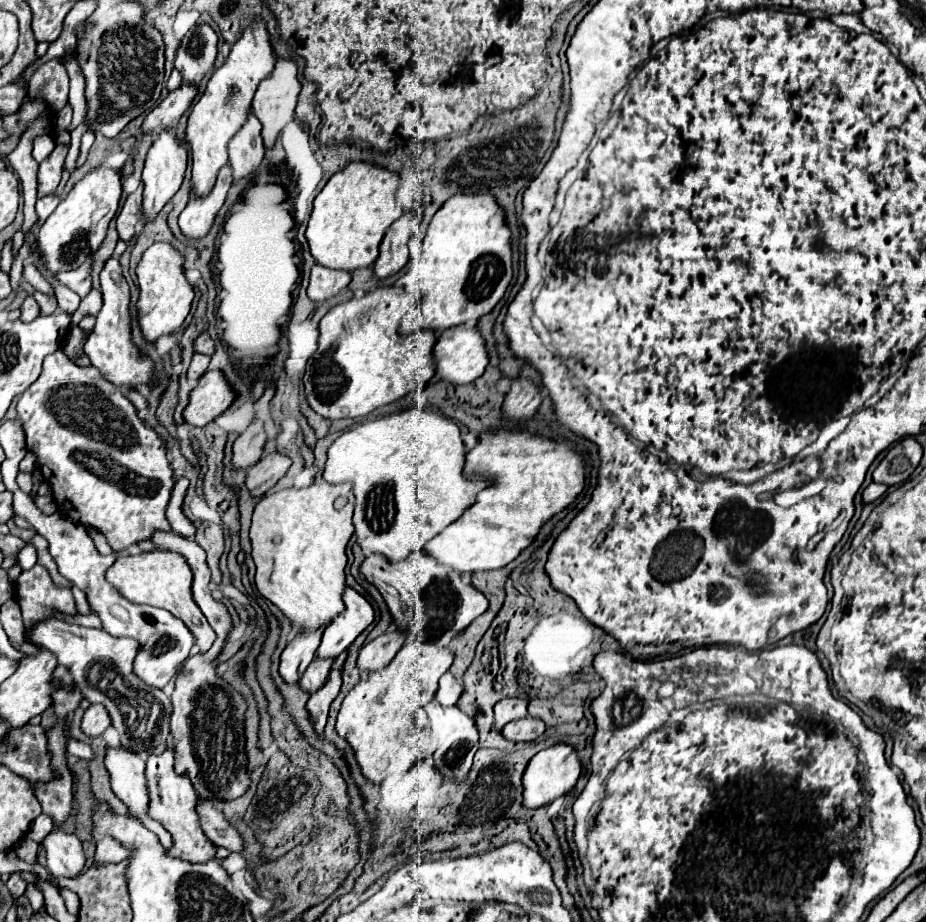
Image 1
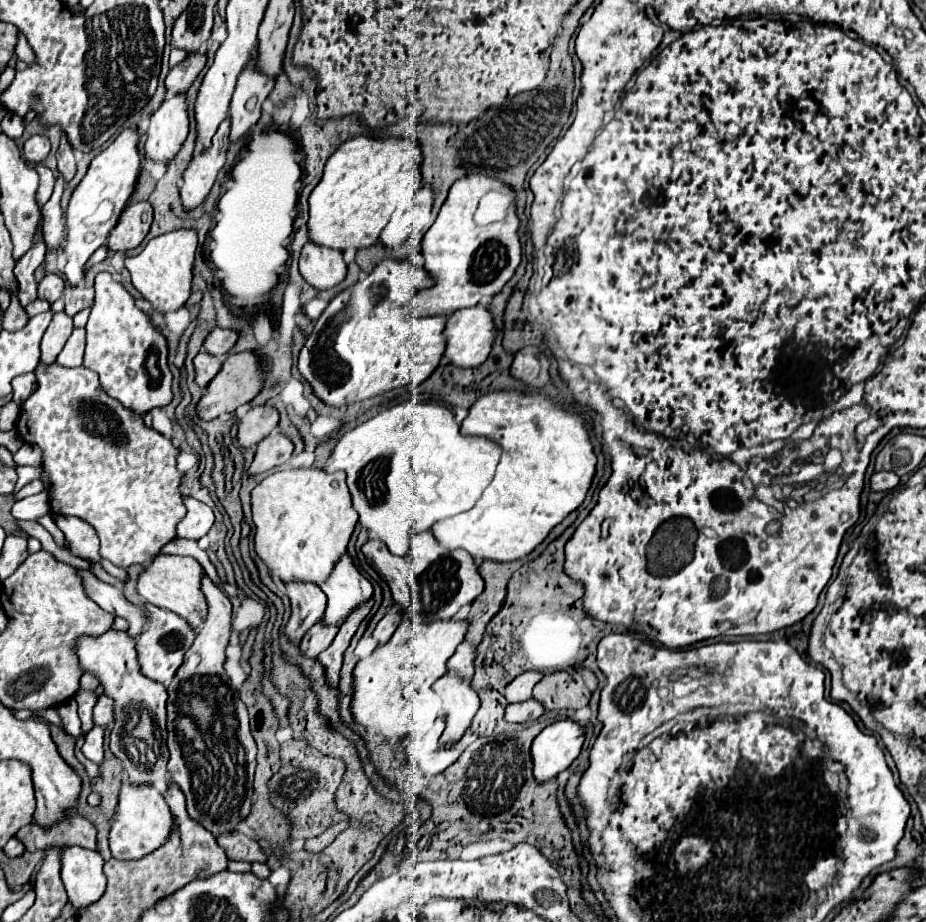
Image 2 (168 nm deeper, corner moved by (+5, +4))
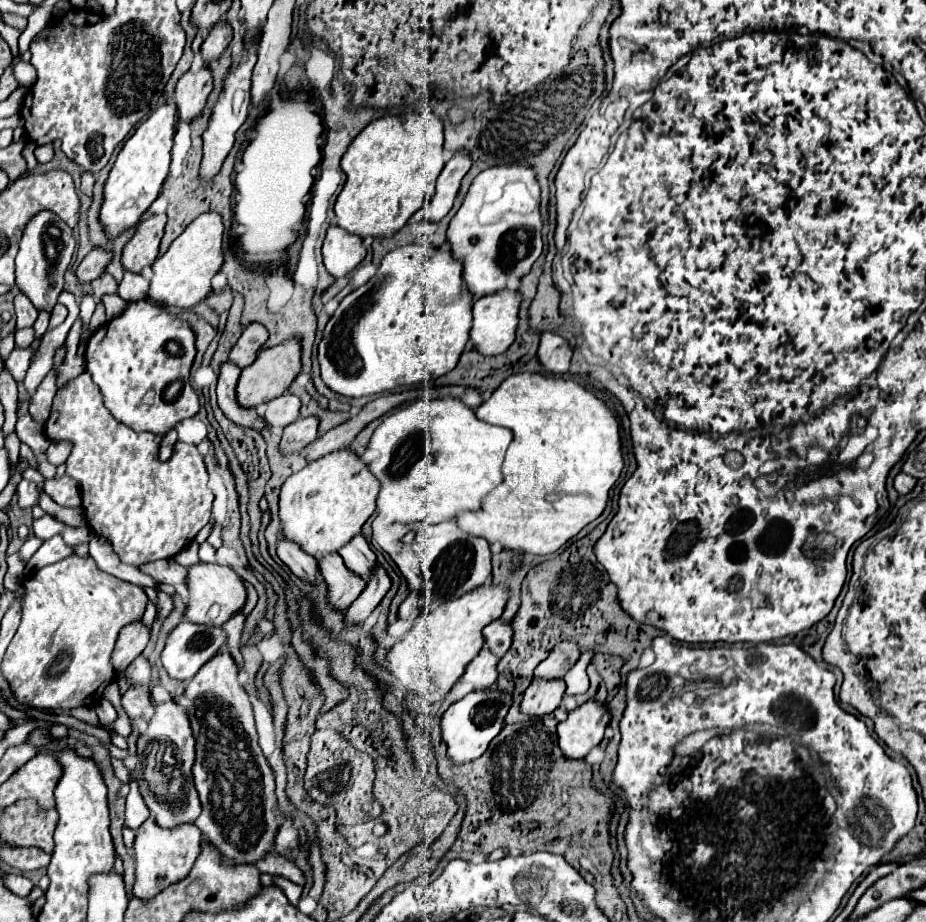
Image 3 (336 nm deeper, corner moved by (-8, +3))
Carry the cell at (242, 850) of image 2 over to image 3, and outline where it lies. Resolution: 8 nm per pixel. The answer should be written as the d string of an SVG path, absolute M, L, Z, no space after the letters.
M276 851L274 853L268 853L268 857L264 857L262 861L256 863L256 867L262 871L262 873L270 873L270 875L280 875L280 877L286 877L288 881L304 887L306 885L306 877L304 873L288 859L280 857Z

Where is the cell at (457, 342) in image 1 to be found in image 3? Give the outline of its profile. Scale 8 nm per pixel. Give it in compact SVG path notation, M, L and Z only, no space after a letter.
M496 291L474 301L474 323L470 339L482 355L504 353L514 341L522 295L518 291Z

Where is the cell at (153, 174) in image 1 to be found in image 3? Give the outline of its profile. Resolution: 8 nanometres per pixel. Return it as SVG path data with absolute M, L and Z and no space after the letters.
M202 65L198 71L186 71L176 83L176 105L178 105L178 119L190 121L206 105L206 99L212 91L212 69L210 65Z

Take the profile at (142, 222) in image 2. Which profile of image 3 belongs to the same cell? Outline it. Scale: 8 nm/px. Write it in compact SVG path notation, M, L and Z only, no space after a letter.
M148 215L142 219L138 231L124 247L122 263L126 271L142 273L144 267L156 261L160 239L164 235L164 225L166 225L166 215Z

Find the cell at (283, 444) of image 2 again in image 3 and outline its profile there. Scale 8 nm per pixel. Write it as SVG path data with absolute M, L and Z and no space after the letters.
M300 417L296 423L284 427L280 449L282 453L298 453L304 445L318 437L318 417Z

